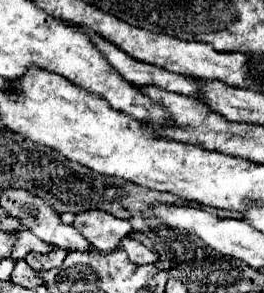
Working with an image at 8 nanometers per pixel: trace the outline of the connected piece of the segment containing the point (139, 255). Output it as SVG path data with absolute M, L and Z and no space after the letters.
M125 237L125 243L121 243L121 249L129 255L131 263L135 265L147 265L147 263L157 263L157 253L149 251L141 241L137 239L131 239L131 237Z

